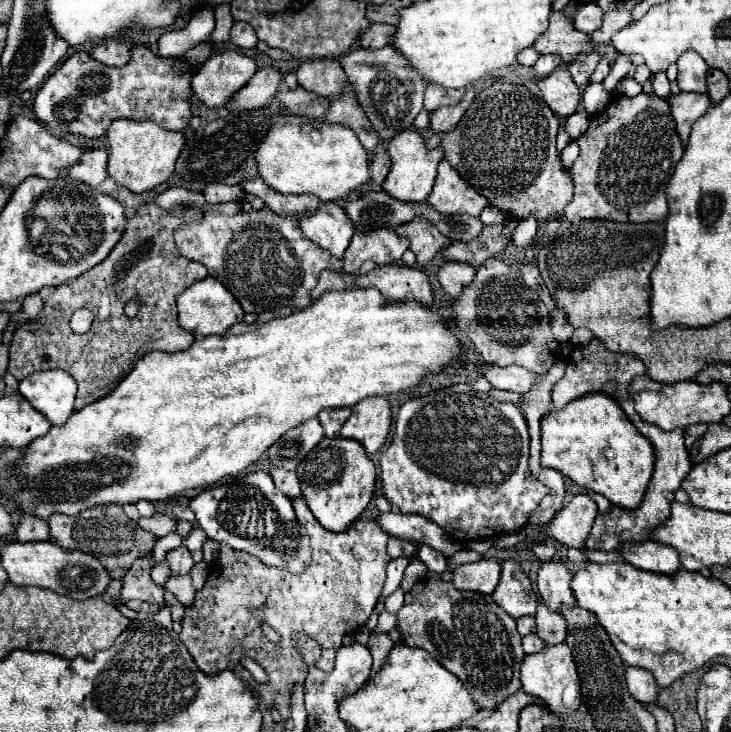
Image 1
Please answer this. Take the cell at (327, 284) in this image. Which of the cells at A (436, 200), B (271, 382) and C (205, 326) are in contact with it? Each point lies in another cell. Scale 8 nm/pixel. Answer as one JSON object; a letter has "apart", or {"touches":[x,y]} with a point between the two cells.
{"A":"apart","B":{"touches":[333,290]},"C":"apart"}

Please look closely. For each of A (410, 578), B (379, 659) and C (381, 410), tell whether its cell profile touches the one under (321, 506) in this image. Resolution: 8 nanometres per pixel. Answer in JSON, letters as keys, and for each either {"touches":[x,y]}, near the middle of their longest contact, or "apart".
{"A":"apart","B":"apart","C":{"touches":[359,442]}}

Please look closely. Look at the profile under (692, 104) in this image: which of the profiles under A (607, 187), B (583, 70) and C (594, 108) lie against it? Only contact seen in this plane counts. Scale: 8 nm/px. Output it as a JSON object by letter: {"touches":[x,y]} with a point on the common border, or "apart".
{"A":{"touches":[673,120]},"B":"apart","C":"apart"}

